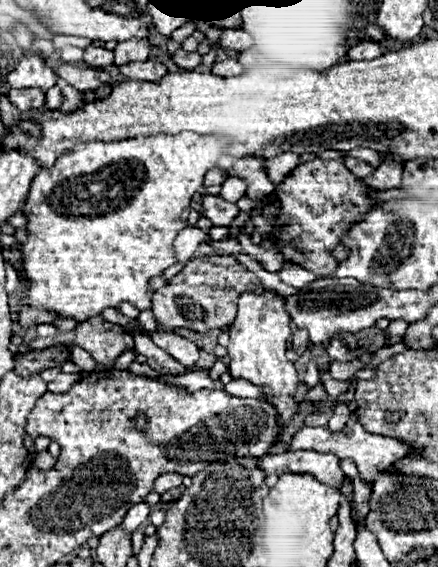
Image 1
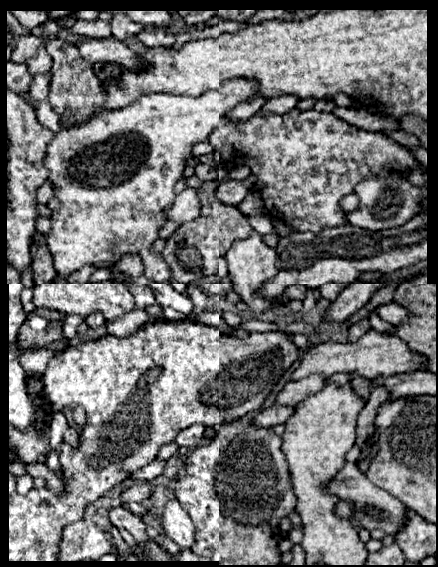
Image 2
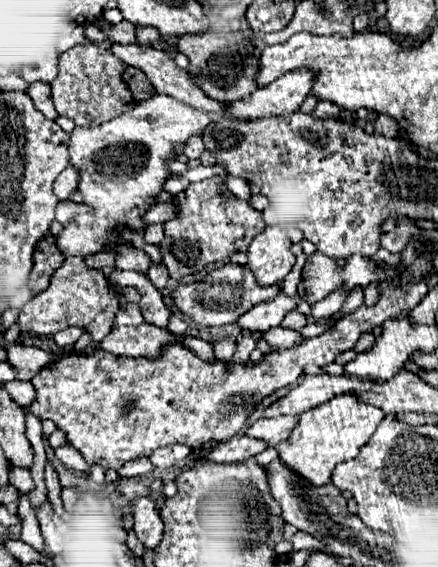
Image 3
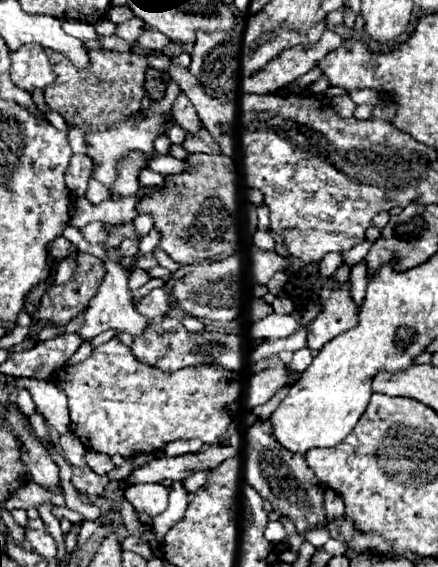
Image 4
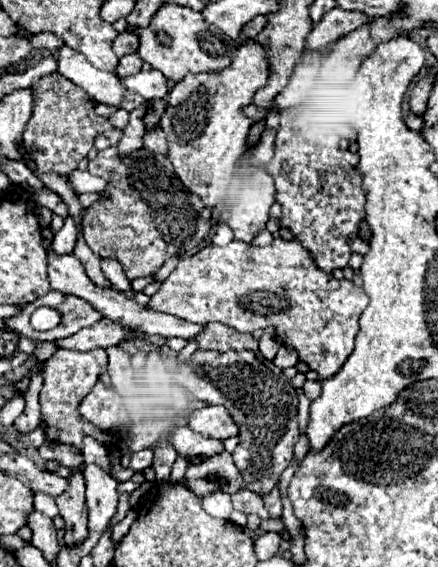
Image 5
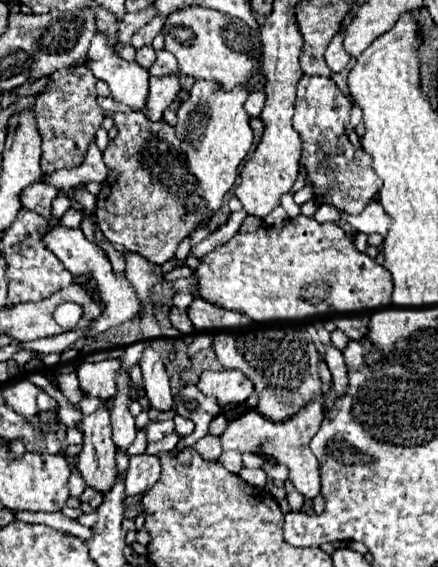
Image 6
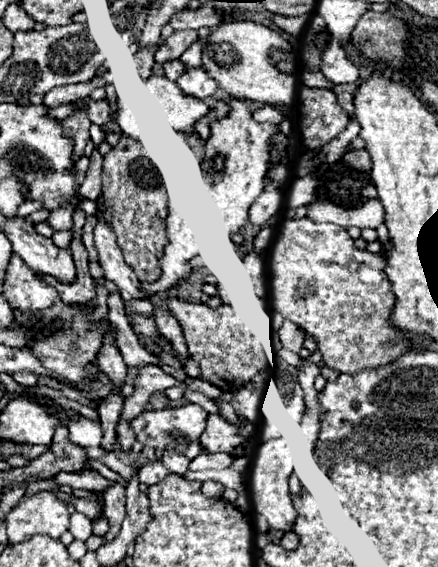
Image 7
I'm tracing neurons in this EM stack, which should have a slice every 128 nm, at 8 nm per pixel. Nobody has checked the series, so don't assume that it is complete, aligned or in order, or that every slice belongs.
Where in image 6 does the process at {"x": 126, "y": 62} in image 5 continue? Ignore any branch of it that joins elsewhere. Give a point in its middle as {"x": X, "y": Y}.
{"x": 147, "y": 57}

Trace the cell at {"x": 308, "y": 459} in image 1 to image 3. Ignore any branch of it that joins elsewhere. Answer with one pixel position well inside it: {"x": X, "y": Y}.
{"x": 240, "y": 448}

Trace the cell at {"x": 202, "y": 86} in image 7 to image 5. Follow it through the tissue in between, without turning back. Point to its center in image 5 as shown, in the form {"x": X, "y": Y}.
{"x": 132, "y": 138}

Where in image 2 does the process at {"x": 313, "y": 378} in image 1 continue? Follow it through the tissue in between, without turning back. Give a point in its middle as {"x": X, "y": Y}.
{"x": 340, "y": 255}

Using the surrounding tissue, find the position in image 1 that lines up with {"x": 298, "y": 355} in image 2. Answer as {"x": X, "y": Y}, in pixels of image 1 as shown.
{"x": 288, "y": 413}

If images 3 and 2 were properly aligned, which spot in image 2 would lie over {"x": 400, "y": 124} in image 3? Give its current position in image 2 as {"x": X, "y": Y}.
{"x": 371, "y": 102}

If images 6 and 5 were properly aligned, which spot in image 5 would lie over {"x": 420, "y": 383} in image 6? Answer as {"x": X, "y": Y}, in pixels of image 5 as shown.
{"x": 399, "y": 427}

